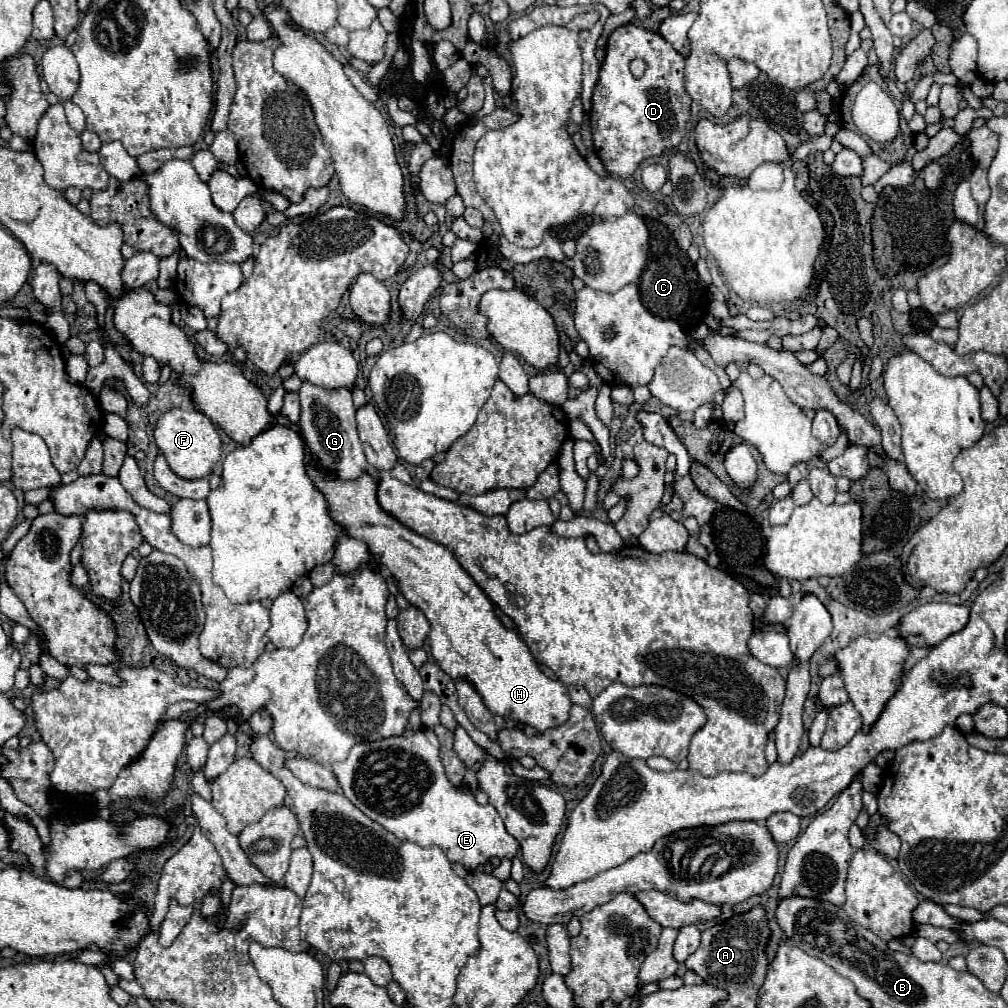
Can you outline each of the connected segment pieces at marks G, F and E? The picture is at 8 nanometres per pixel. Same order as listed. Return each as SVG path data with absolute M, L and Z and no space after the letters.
M304 382L298 394L300 394L300 404L302 404L300 430L304 434L308 450L314 456L318 468L322 472L336 474L340 480L356 480L364 472L368 472L368 462L366 462L362 444L358 440L358 430L356 430L356 420L354 420L356 410L352 404L350 390L346 388L326 390L326 388Z
M172 408L168 410L160 420L154 430L156 446L160 452L166 456L170 468L180 476L180 478L204 478L212 472L216 462L220 460L222 454L222 442L218 436L216 426L210 422L210 418L202 412L196 412L194 408Z
M420 730L416 734L402 734L378 742L360 742L350 750L350 756L344 762L336 762L332 770L342 786L344 796L366 816L380 822L388 832L392 832L400 840L410 840L424 848L440 846L450 862L462 864L468 872L488 862L490 858L514 858L518 854L520 844L514 836L506 832L496 808L492 804L480 806L474 796L452 786L444 774L438 750L440 744L436 734L432 730Z

